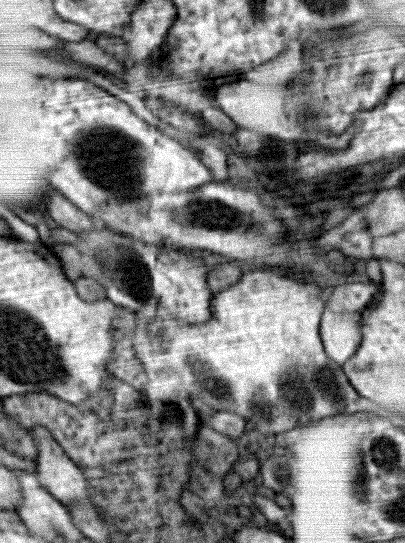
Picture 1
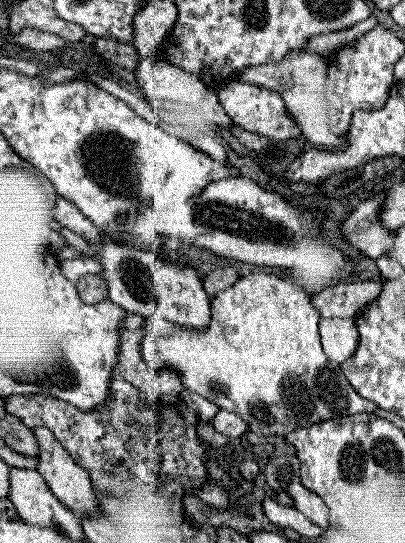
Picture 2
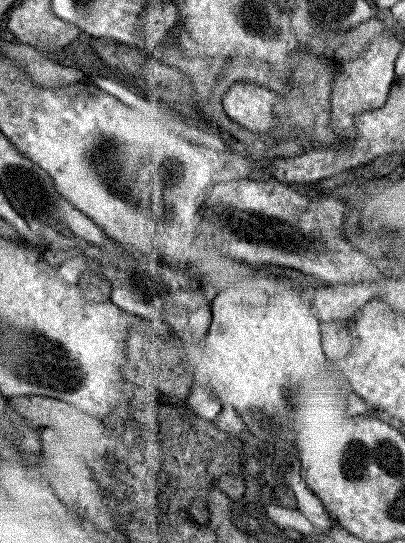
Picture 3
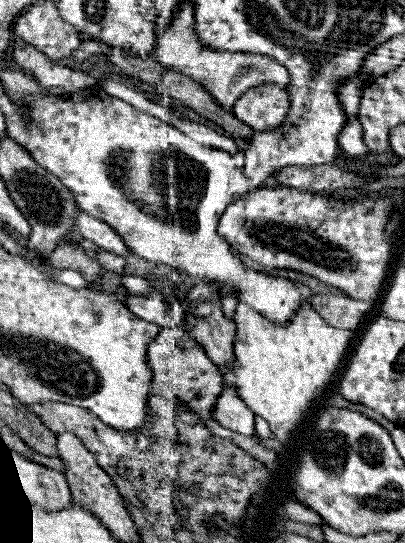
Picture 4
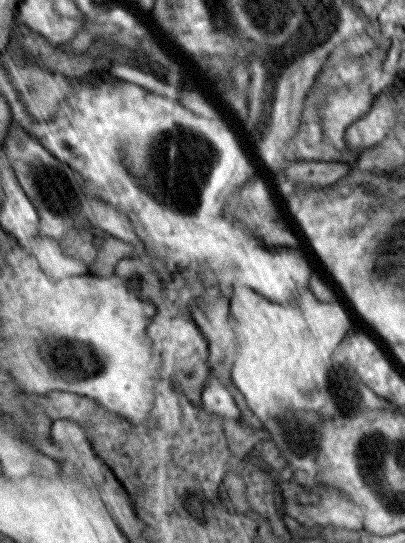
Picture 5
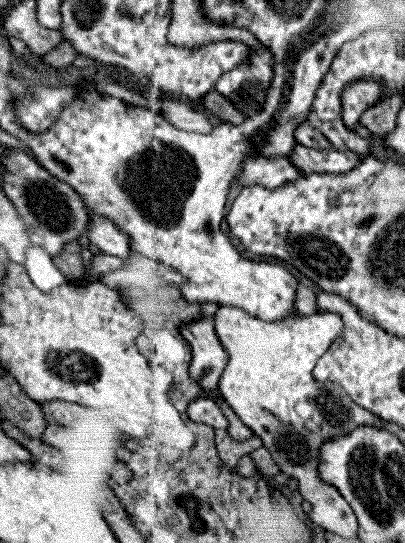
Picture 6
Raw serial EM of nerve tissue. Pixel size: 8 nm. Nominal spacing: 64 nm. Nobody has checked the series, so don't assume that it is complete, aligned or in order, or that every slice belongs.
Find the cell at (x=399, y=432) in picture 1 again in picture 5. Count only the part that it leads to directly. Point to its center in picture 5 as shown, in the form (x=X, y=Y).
(x=378, y=458)

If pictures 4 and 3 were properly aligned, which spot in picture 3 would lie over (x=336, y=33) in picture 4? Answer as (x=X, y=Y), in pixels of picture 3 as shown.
(x=311, y=23)

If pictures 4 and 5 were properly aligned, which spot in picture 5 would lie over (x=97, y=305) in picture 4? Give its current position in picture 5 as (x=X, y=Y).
(x=98, y=290)

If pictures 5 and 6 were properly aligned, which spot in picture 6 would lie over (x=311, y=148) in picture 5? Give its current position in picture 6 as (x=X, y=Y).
(x=327, y=135)

